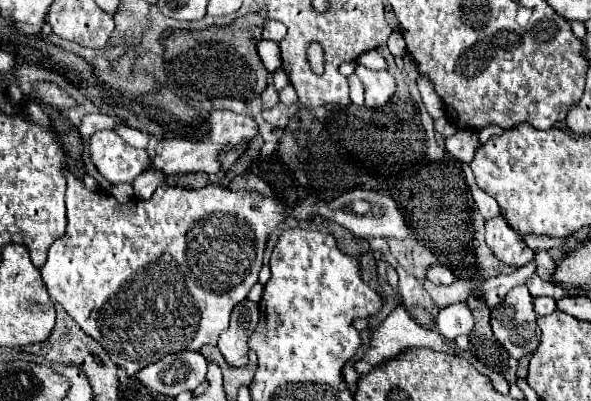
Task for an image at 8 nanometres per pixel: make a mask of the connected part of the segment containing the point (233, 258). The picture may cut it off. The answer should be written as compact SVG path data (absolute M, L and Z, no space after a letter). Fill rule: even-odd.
M66 173L66 179L68 227L64 237L50 247L48 259L42 267L42 277L50 299L60 303L66 313L78 321L80 329L104 347L112 363L124 369L130 377L170 353L186 349L198 351L202 345L216 345L218 335L228 327L234 305L246 299L250 287L258 283L258 271L262 269L262 255L270 233L286 219L308 221L324 217L360 239L404 239L410 233L400 209L390 197L364 189L344 193L342 199L330 203L306 197L300 205L288 207L280 199L256 191L230 191L220 185L206 185L202 189L158 187L148 201L132 199L122 205L112 195L88 191L82 179L72 173Z

